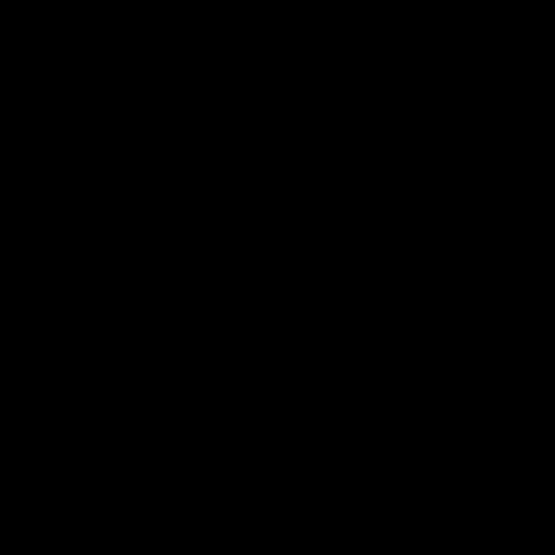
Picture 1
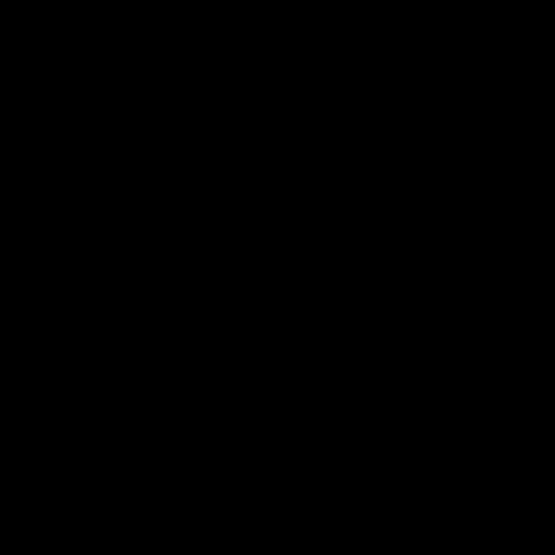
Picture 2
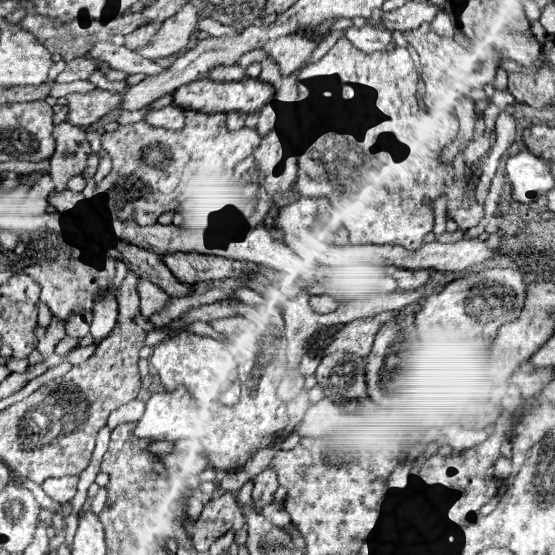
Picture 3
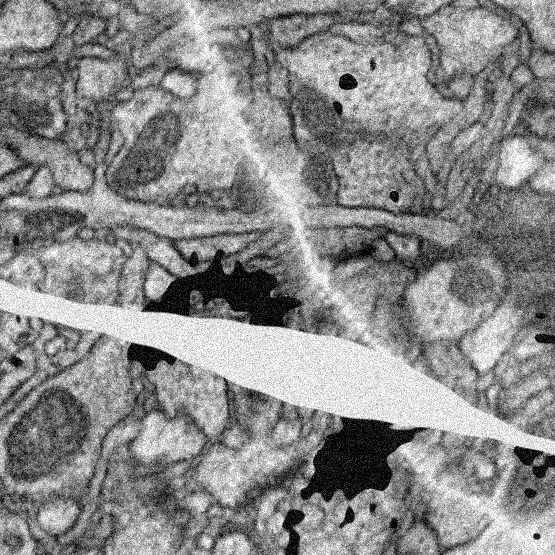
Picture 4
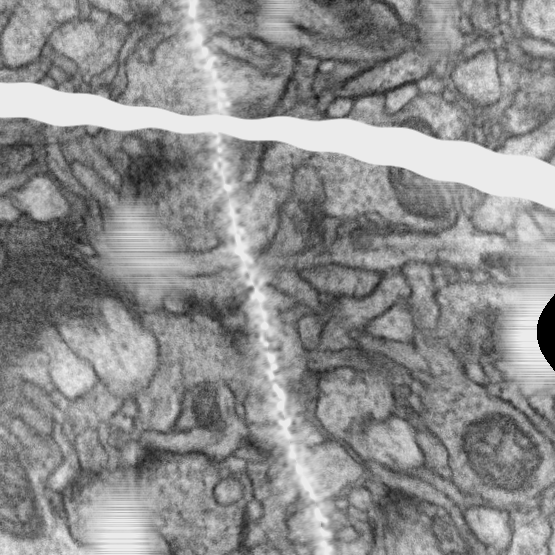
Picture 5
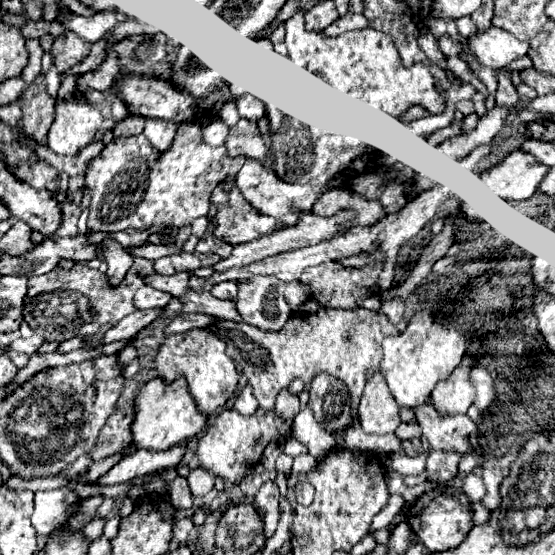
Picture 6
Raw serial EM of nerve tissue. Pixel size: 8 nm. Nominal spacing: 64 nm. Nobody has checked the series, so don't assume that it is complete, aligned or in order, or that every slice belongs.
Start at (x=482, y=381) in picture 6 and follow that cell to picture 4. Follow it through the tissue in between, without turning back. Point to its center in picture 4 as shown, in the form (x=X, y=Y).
(x=530, y=342)

